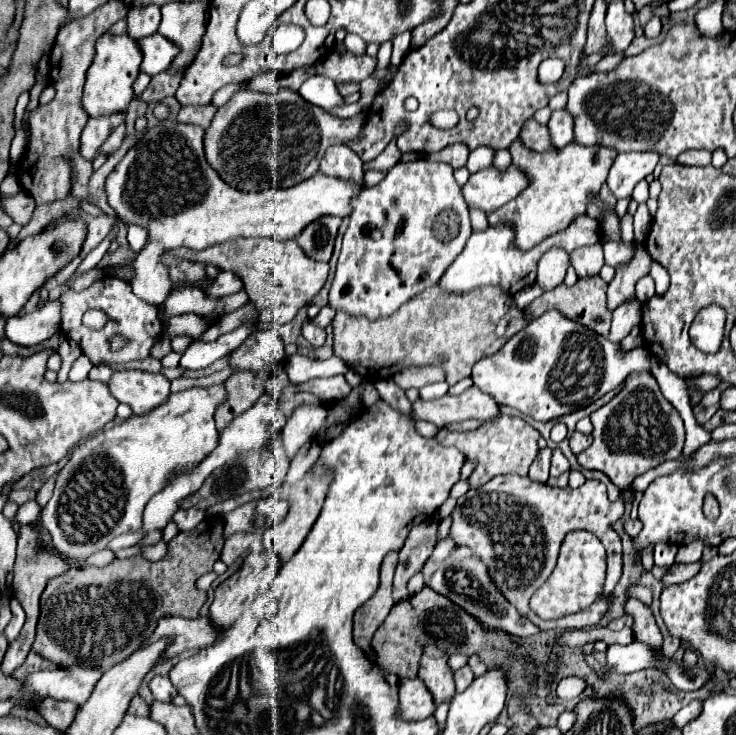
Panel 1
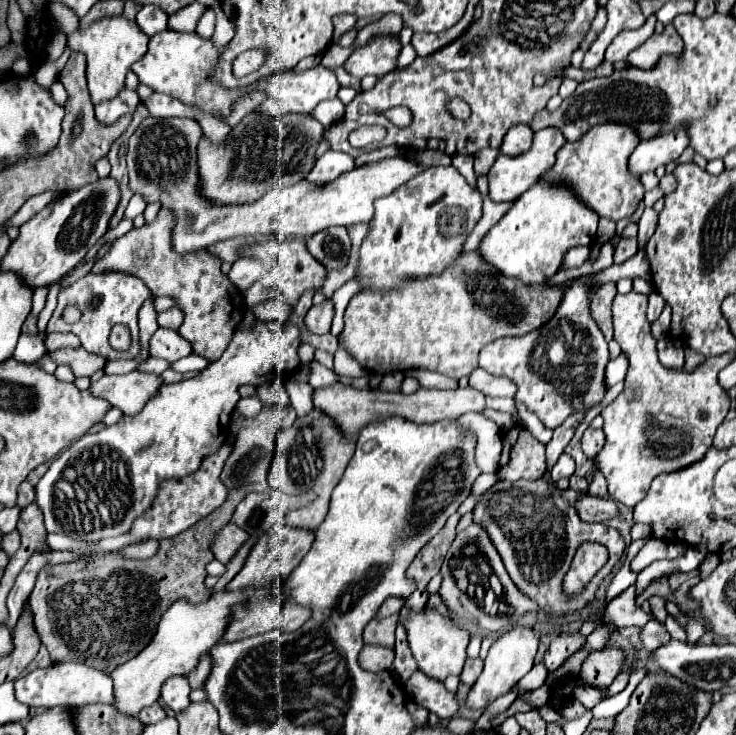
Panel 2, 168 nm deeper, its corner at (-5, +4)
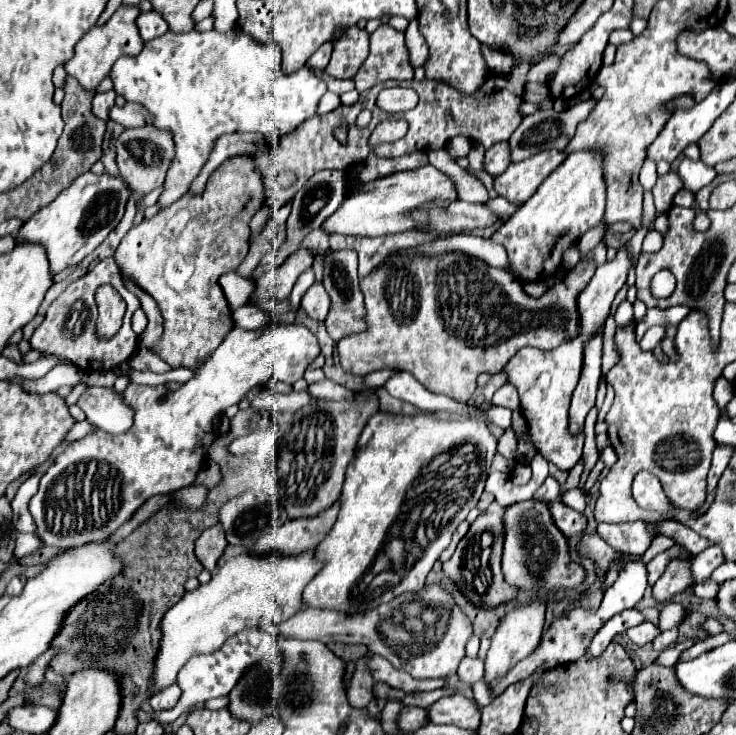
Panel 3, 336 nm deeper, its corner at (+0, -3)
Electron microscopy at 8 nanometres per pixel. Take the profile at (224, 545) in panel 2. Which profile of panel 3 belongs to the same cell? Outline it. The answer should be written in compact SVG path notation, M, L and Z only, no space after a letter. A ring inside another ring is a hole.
M214 525L196 539L196 557L204 565L204 569L212 571L226 547L228 547L228 539L224 535L224 529L220 525Z

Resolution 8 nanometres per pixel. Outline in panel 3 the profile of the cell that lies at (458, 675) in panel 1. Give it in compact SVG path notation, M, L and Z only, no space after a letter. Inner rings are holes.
M464 657L460 667L458 667L458 677L462 683L466 685L474 685L482 679L484 675L484 663L480 659L470 659L470 657Z

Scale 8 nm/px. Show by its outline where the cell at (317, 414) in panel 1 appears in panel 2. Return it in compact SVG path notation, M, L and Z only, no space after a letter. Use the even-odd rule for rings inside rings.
M291 380L289 384L285 384L285 390L291 398L291 406L295 408L295 412L299 416L307 414L313 410L313 402L311 402L311 392L313 388L307 382L299 382L299 380Z

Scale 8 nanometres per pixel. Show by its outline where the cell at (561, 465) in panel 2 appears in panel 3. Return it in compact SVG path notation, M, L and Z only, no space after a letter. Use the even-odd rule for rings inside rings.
M548 477L548 479L544 481L544 485L536 491L536 499L554 501L554 499L558 499L558 493L560 493L560 483L558 483L554 477Z

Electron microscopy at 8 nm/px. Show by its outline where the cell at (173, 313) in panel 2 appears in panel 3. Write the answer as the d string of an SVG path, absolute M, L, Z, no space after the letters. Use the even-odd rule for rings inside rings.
M126 279L126 283L128 283L128 289L130 289L132 293L140 295L142 309L146 311L146 317L148 317L148 327L146 327L146 329L144 329L144 333L138 337L138 343L140 343L142 347L148 347L148 349L150 349L150 347L154 347L154 345L160 341L160 337L162 337L162 333L164 333L160 309L158 309L156 301L154 301L148 293L144 293L140 287L136 287L136 285L134 285L134 283L130 283L128 279Z

